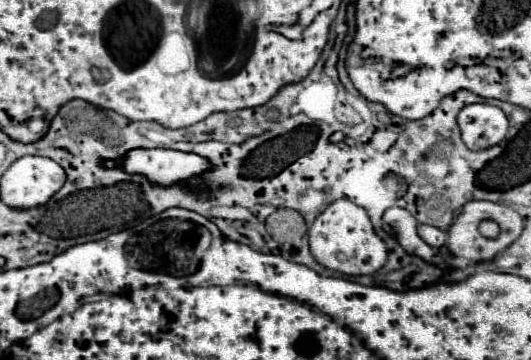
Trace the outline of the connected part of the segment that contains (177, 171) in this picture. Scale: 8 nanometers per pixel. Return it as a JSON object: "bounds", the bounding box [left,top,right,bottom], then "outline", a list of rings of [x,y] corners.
{"bounds":[106,149,210,185],"outline":[[[134,149],[128,151],[120,163],[106,161],[106,165],[122,165],[128,173],[146,175],[158,185],[172,185],[176,181],[190,179],[210,167],[204,157],[174,149]]]}

